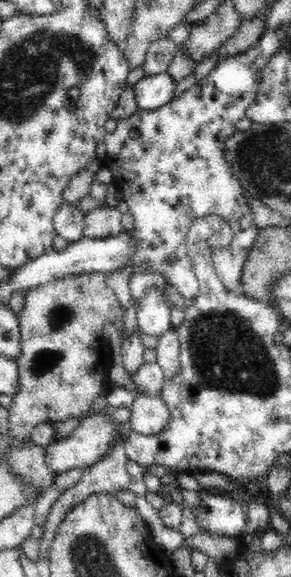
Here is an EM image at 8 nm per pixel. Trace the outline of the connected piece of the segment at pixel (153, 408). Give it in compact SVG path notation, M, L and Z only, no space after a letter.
M139 393L129 409L131 430L145 436L161 432L169 422L169 409L160 396Z

